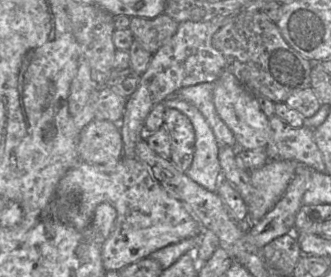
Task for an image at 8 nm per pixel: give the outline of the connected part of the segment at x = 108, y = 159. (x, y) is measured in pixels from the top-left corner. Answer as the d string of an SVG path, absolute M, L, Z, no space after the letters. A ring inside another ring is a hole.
M94 118L79 133L79 160L96 165L114 165L123 159L123 141L117 124Z

